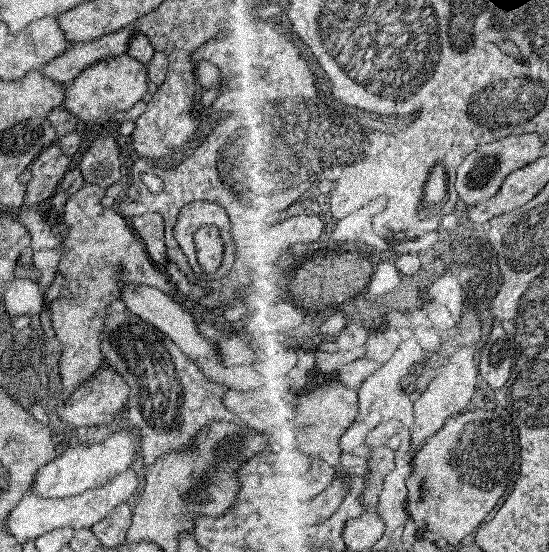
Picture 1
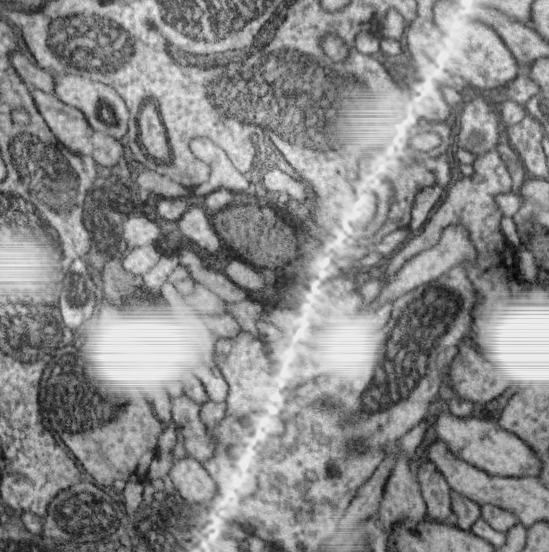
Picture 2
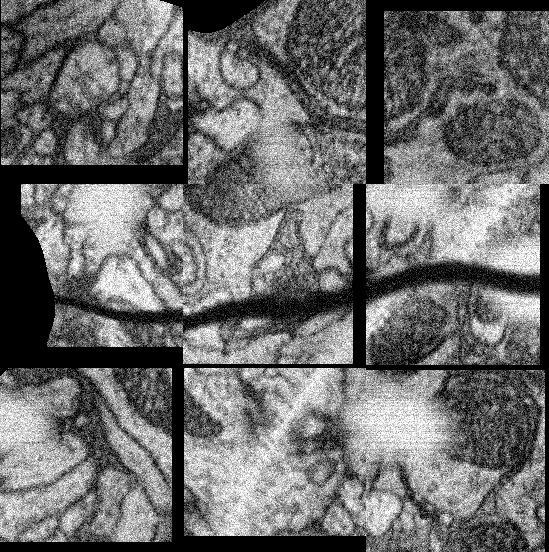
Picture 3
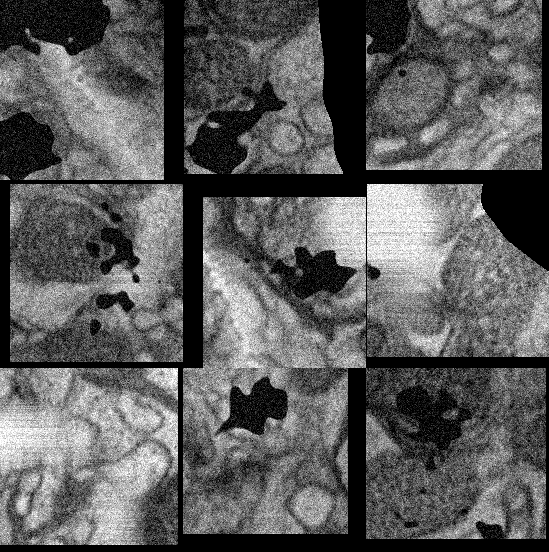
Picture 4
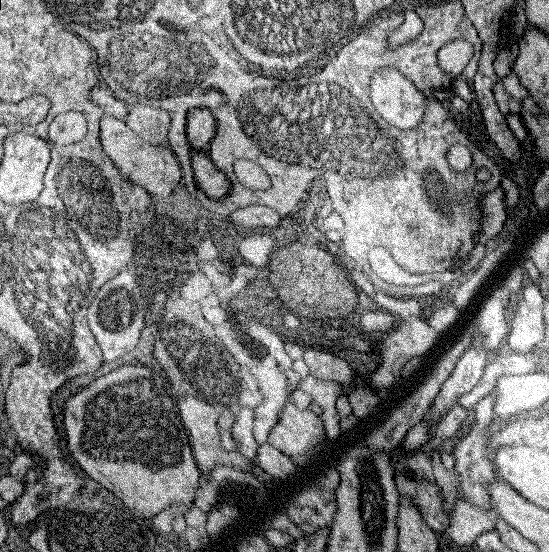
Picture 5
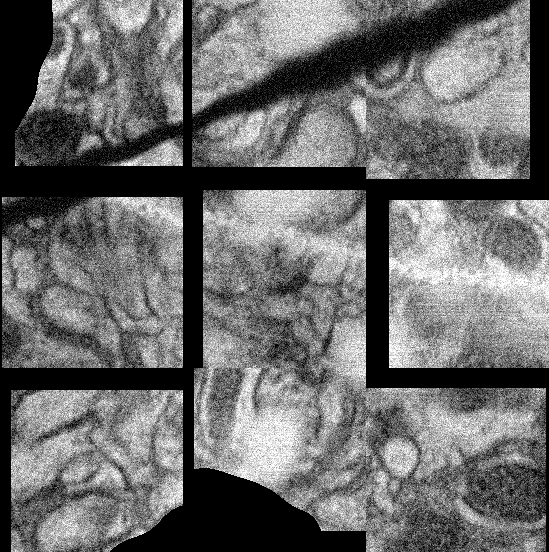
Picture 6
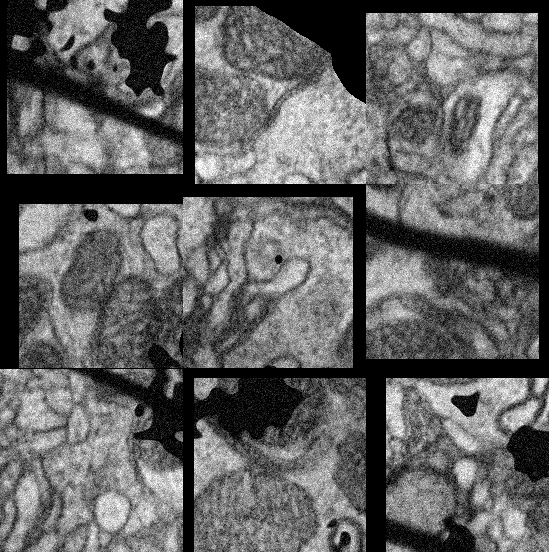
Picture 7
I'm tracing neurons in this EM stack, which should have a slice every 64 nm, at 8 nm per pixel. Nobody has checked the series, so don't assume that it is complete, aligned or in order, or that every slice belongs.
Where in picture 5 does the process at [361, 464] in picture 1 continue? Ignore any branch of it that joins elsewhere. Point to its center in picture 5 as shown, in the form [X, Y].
[281, 468]

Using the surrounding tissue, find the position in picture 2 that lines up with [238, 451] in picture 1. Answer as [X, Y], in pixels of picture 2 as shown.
[319, 410]

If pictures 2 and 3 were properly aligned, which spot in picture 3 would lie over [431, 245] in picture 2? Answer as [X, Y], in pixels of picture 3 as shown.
[146, 282]

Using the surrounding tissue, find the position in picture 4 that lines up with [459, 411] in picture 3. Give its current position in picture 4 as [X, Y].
[48, 235]

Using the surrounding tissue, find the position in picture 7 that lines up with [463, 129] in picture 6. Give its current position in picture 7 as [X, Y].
[43, 274]

